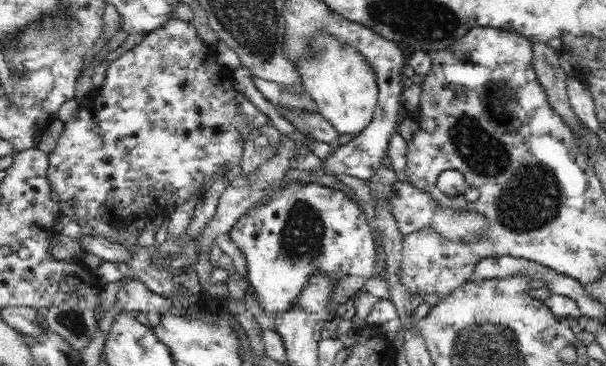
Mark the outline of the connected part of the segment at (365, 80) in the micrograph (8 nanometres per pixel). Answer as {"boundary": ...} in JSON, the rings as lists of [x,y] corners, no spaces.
{"boundary":[[[326,25],[308,38],[307,49],[292,57],[291,66],[299,75],[299,82],[311,93],[321,113],[342,134],[358,135],[371,124],[379,102],[379,83],[374,65],[367,60],[357,45],[351,45],[346,38],[339,37]]]}

